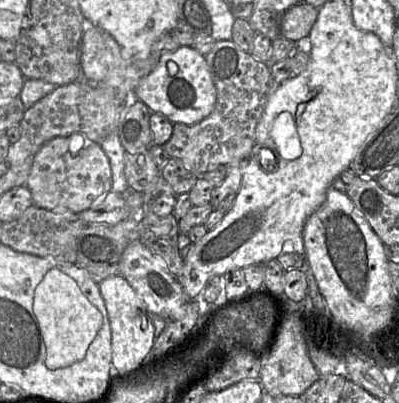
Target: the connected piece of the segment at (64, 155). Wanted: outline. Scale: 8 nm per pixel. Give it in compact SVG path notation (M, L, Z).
M58 136L46 142L34 157L33 165L26 185L31 191L32 202L39 208L54 211L72 211L80 213L90 208L104 195L112 191L112 171L110 161L101 145L83 137L83 147L77 153L69 150L70 136Z

